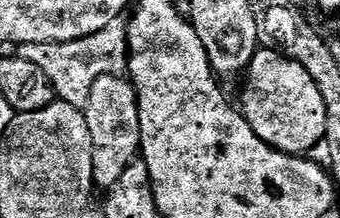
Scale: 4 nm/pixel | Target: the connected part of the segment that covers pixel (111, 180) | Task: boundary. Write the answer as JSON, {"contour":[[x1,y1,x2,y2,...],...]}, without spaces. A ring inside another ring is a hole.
{"contour":[[121,74,99,76,85,96,84,110,94,146,95,184,111,189,136,162,142,150,142,112,135,84]]}

